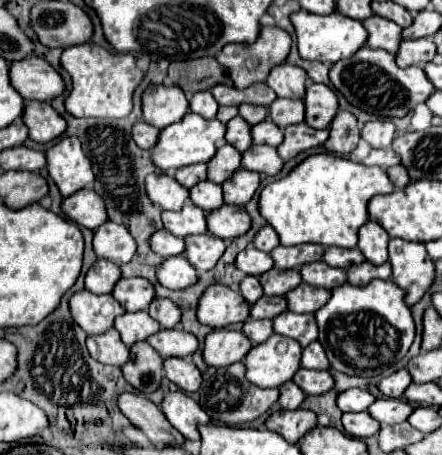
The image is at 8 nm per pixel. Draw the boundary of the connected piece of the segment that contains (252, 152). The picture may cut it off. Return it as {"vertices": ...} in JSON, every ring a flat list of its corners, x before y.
{"vertices":[[253,145,243,153,243,169,247,171,261,171,267,175,275,175,283,167,283,159,277,155,275,147,269,145]]}

